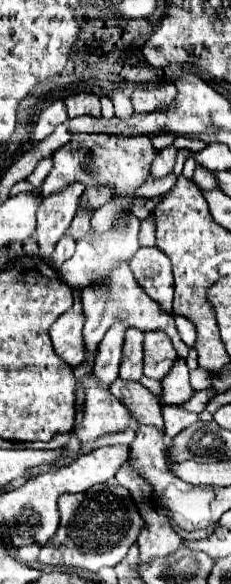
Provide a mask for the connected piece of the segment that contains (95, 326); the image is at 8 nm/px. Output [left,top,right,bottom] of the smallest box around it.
[82,262,190,358]

